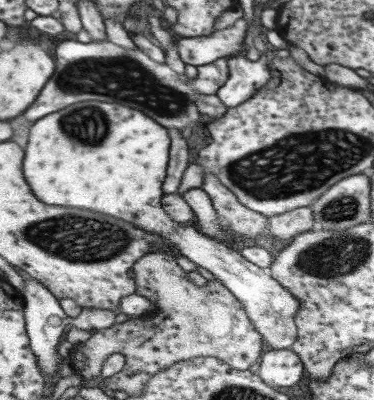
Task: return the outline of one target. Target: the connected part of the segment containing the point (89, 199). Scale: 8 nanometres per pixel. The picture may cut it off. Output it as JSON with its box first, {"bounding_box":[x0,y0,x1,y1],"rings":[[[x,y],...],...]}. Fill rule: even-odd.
{"bounding_box":[26,101,302,349],"rings":[[[82,101],[74,106],[68,106],[66,110],[60,110],[58,114],[41,118],[32,126],[30,142],[26,148],[26,178],[30,178],[30,186],[34,186],[34,194],[38,194],[42,202],[112,214],[148,230],[149,234],[159,234],[161,239],[168,240],[171,246],[176,247],[180,254],[208,270],[230,289],[230,292],[244,304],[244,311],[268,345],[273,349],[290,348],[297,341],[296,319],[302,309],[302,301],[294,296],[288,287],[282,286],[268,269],[250,262],[241,252],[224,246],[222,241],[201,234],[196,226],[182,226],[179,222],[174,222],[174,219],[164,211],[162,198],[165,197],[165,193],[162,192],[162,184],[166,180],[171,146],[169,129],[154,118],[148,118],[144,112],[132,110],[122,104]]]}

